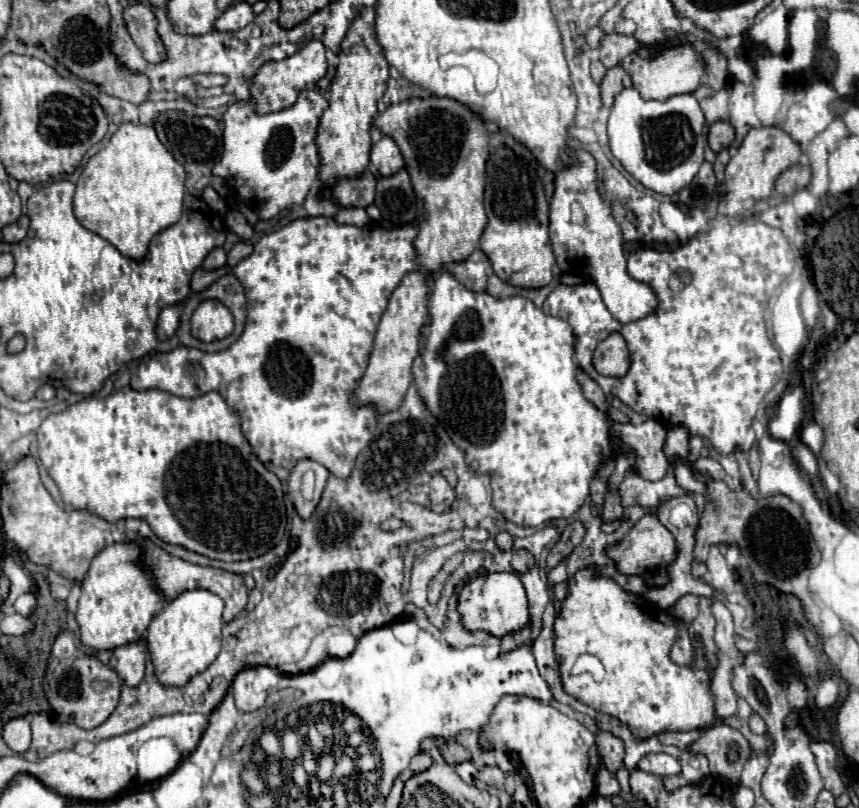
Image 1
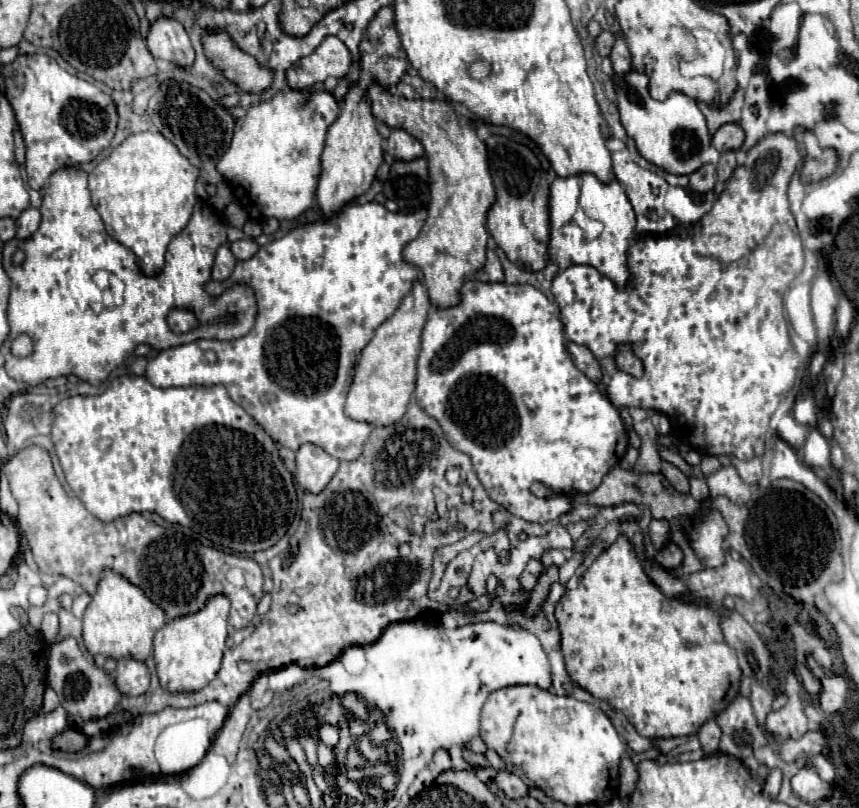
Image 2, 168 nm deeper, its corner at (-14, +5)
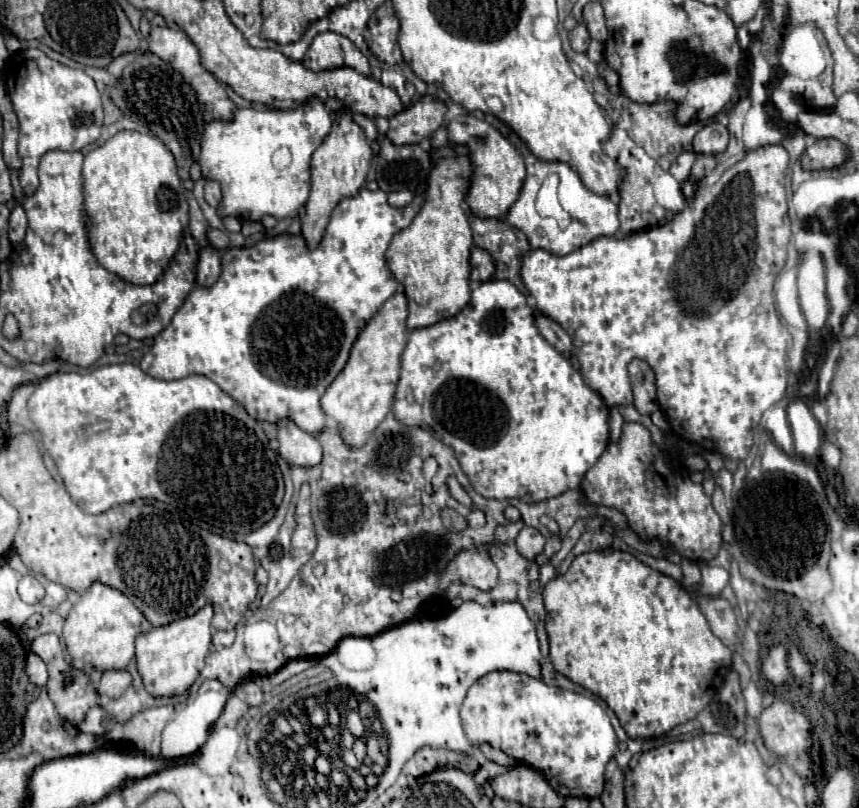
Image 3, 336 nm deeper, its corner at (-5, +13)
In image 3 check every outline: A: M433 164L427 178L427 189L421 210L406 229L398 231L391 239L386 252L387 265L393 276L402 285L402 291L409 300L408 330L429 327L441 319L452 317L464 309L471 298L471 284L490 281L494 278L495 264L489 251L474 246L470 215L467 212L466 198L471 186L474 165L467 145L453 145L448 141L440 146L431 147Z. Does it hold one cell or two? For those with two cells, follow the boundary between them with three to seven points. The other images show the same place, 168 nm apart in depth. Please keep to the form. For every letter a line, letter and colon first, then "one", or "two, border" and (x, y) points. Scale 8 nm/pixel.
A: two, border (473, 245), (470, 248), (469, 256), (469, 281), (471, 283)

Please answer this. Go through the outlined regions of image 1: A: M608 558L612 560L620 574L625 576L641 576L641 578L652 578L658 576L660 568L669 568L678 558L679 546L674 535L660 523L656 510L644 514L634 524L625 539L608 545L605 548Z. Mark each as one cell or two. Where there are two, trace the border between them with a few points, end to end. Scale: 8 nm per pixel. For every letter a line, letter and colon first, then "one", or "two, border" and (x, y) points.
A: one

